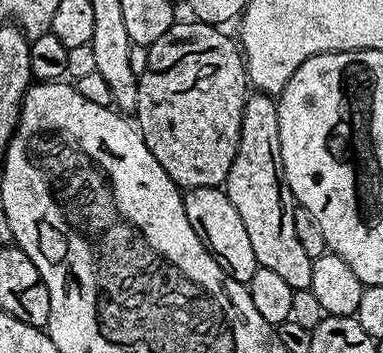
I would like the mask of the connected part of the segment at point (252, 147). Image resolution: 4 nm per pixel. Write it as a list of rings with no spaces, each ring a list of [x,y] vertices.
[[[270,96],[247,97],[242,118],[241,145],[244,152],[236,156],[224,189],[236,212],[240,212],[244,228],[248,228],[248,240],[252,240],[252,252],[256,252],[258,265],[276,272],[293,290],[308,290],[314,264],[308,252],[304,252],[300,240],[296,240],[296,203],[288,188],[282,157],[276,153],[277,144],[277,101]]]

